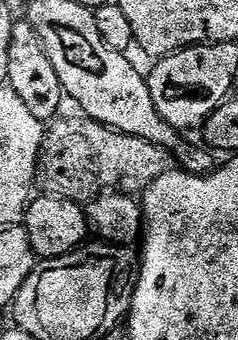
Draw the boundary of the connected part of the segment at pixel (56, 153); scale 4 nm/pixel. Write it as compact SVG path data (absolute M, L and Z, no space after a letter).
M77 118L55 122L55 127L51 131L49 128L43 136L39 160L43 168L48 167L47 190L51 194L84 203L99 194L100 186L106 187L102 189L113 188L110 186L126 177L141 185L149 185L177 166L175 156L162 146L113 131L94 119Z

